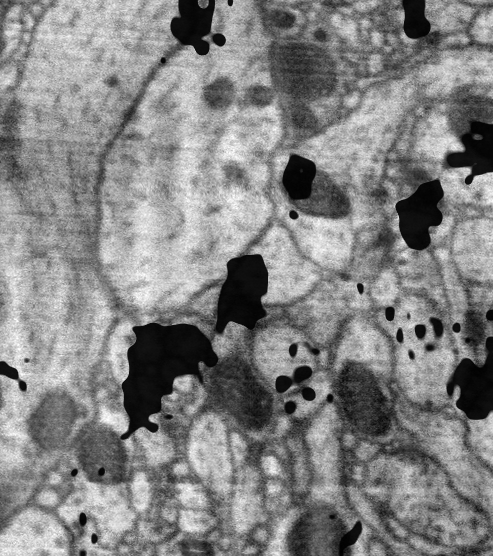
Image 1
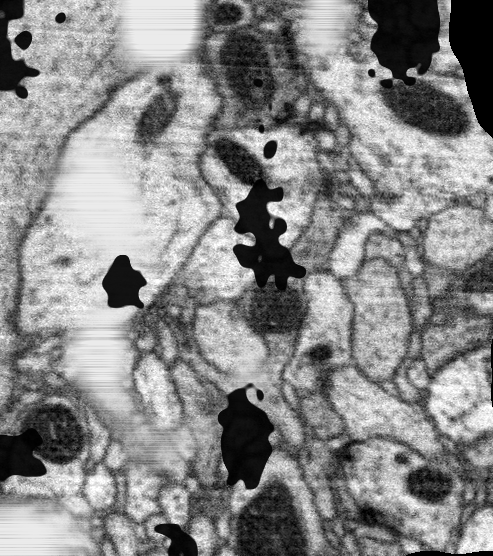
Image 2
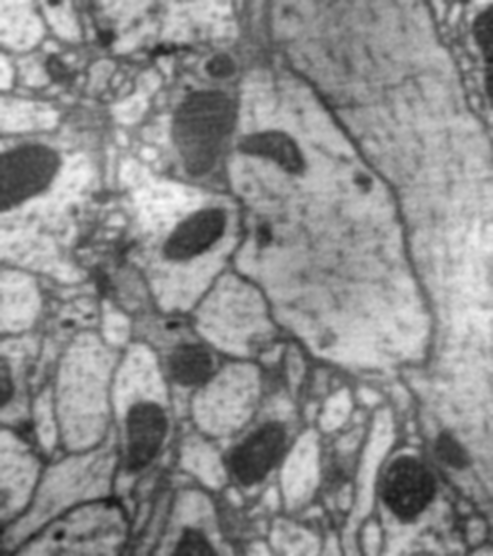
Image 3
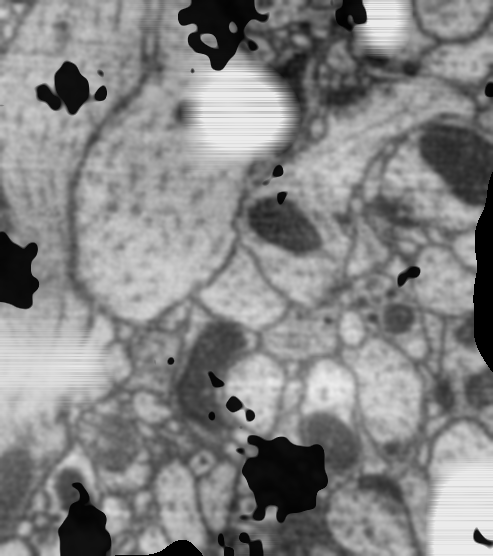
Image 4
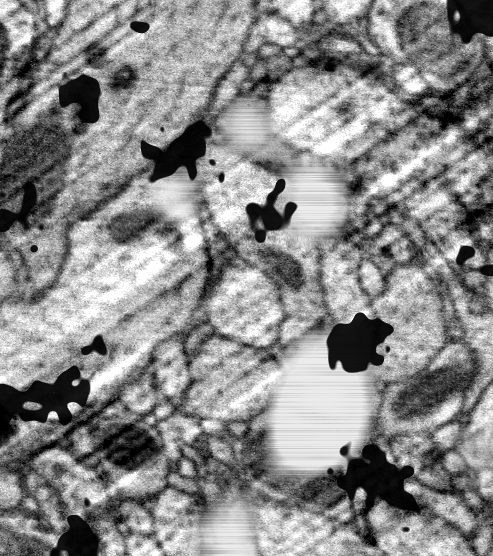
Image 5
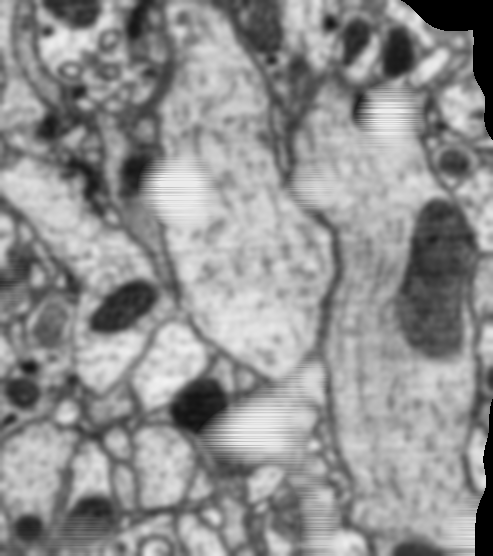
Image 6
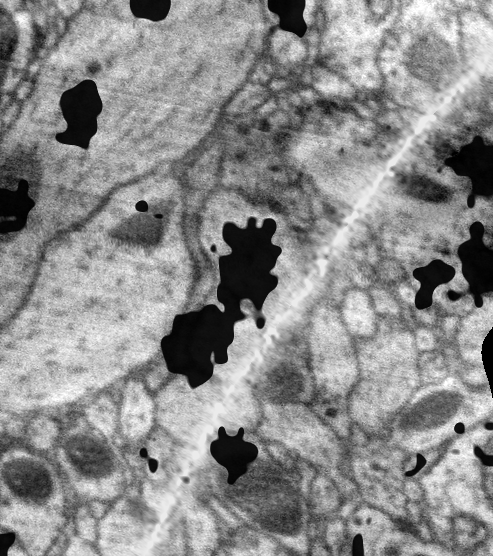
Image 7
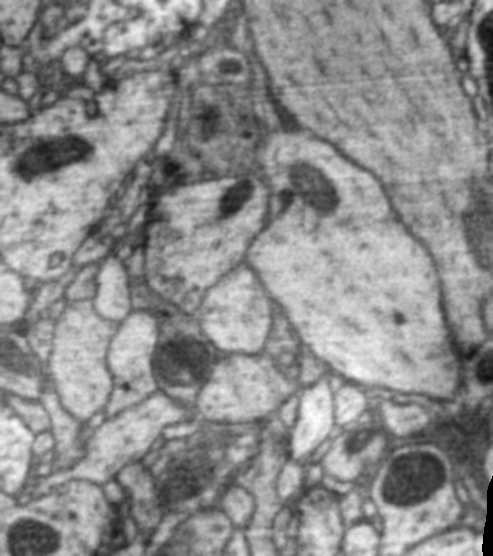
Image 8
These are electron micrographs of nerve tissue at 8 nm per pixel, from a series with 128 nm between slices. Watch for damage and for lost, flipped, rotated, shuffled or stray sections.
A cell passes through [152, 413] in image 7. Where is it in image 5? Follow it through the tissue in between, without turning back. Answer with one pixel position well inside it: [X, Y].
[171, 368]

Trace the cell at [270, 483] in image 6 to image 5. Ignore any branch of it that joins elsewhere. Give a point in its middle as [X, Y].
[140, 397]

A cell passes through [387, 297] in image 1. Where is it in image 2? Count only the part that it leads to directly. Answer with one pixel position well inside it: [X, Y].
[347, 256]

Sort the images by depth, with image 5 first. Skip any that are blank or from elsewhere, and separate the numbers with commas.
5, 7, 8, 2, 3, 1, 4, 6

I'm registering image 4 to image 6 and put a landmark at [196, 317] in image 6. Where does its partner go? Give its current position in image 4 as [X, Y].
[223, 247]

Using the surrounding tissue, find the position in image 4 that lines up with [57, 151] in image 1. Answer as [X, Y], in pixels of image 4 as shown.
[21, 179]

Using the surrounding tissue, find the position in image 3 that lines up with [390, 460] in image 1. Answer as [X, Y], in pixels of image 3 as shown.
[117, 511]

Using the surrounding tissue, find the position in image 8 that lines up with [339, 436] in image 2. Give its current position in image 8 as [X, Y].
[125, 492]

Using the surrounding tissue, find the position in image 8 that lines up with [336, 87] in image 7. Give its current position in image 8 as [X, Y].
[159, 48]

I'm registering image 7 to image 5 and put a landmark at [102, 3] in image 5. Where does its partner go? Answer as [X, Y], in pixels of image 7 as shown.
[112, 15]

